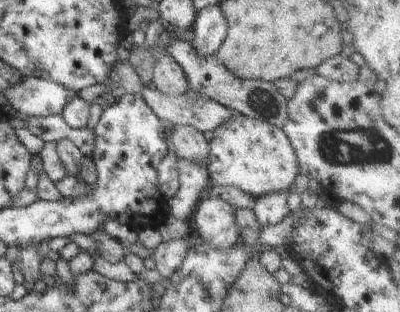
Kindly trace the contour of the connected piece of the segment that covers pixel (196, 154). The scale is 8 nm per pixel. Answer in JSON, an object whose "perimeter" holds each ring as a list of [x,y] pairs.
{"perimeter":[[[190,125],[175,126],[171,132],[171,145],[181,159],[191,160],[207,168],[210,143],[195,128]]]}

